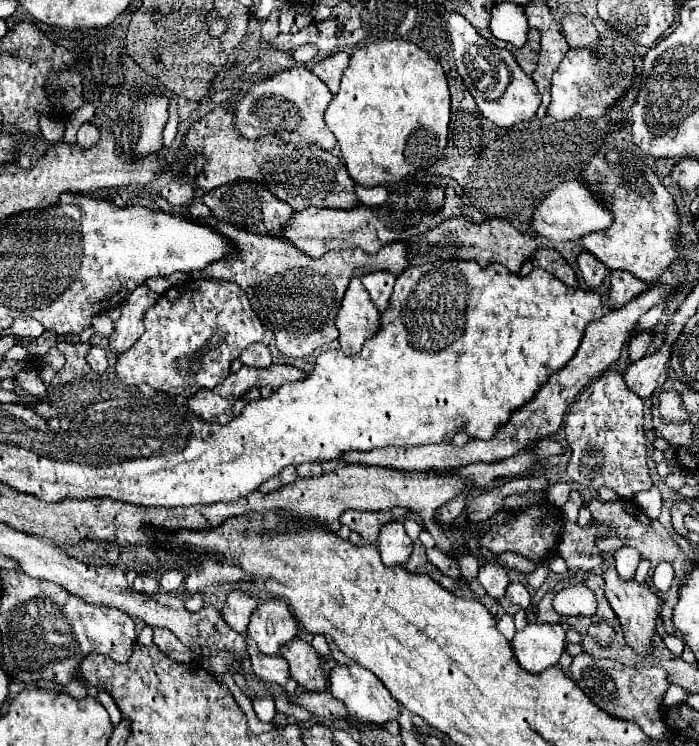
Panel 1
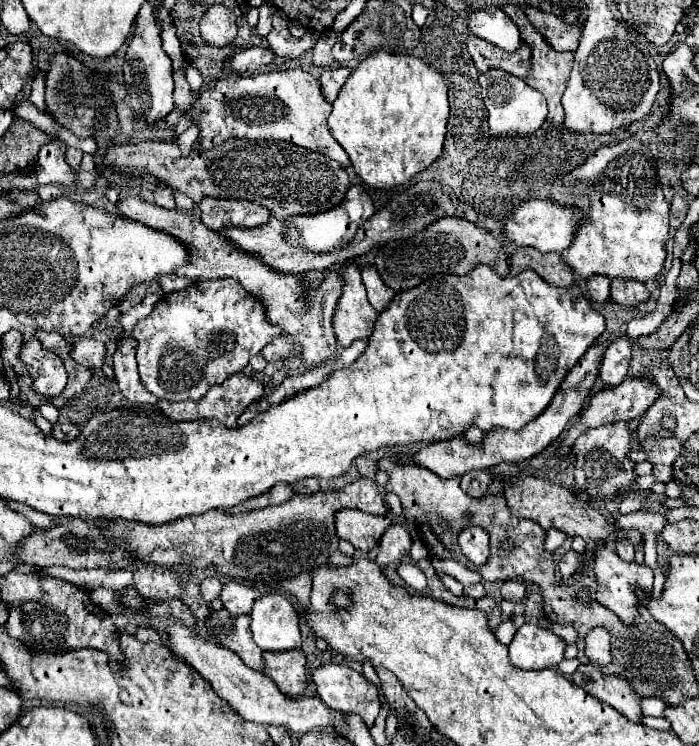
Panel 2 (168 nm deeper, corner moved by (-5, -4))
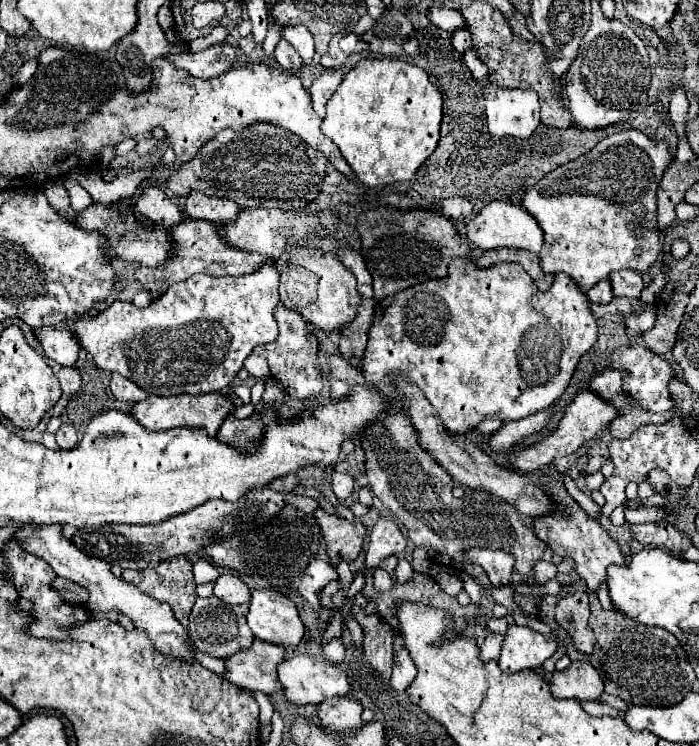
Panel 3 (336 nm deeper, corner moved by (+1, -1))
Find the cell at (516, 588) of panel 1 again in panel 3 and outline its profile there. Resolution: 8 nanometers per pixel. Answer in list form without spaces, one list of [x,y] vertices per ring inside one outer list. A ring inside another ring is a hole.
[[[467,549],[465,559],[471,563],[479,563],[489,575],[493,587],[503,587],[513,583],[513,555],[495,549]]]

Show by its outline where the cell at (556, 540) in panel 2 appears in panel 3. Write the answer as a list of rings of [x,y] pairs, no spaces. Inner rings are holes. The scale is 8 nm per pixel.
[[[547,475],[541,477],[541,481],[547,485],[547,493],[553,495],[553,499],[561,505],[567,507],[567,511],[555,511],[553,515],[547,517],[537,517],[535,519],[535,535],[545,541],[545,545],[551,547],[551,551],[557,557],[573,557],[577,561],[577,571],[579,577],[587,581],[587,587],[591,593],[599,591],[599,585],[607,581],[607,567],[609,565],[627,565],[625,555],[621,553],[621,547],[609,537],[609,533],[593,521],[577,503],[575,499],[565,491],[565,487],[559,481],[549,479]]]

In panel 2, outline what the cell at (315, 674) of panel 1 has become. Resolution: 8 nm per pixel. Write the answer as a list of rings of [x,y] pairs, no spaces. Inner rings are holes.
[[[301,650],[263,652],[263,674],[271,676],[285,696],[301,696],[309,684]]]

